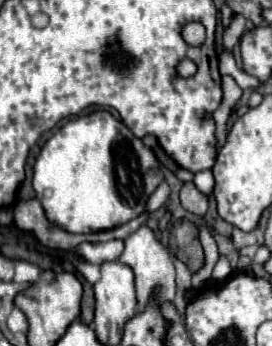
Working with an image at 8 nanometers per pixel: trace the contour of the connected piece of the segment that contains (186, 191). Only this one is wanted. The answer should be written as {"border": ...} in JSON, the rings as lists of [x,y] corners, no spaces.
{"border":[[[184,183],[182,191],[180,191],[180,203],[192,215],[204,217],[208,213],[208,195],[198,191],[194,183]]]}

